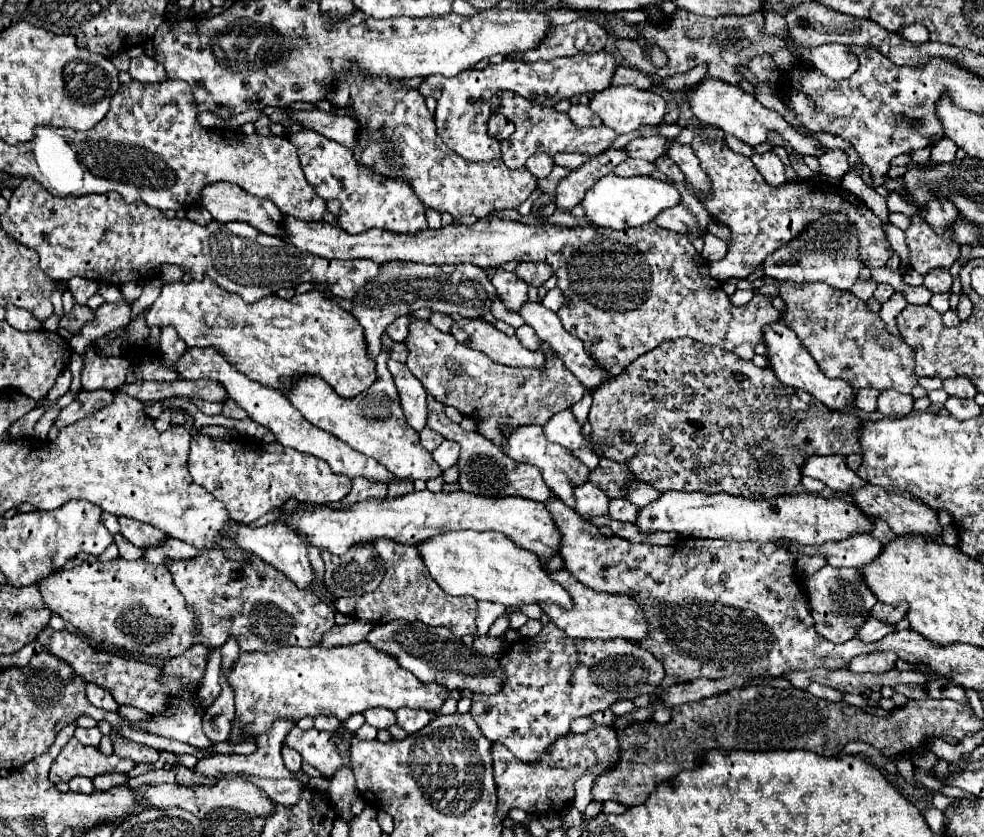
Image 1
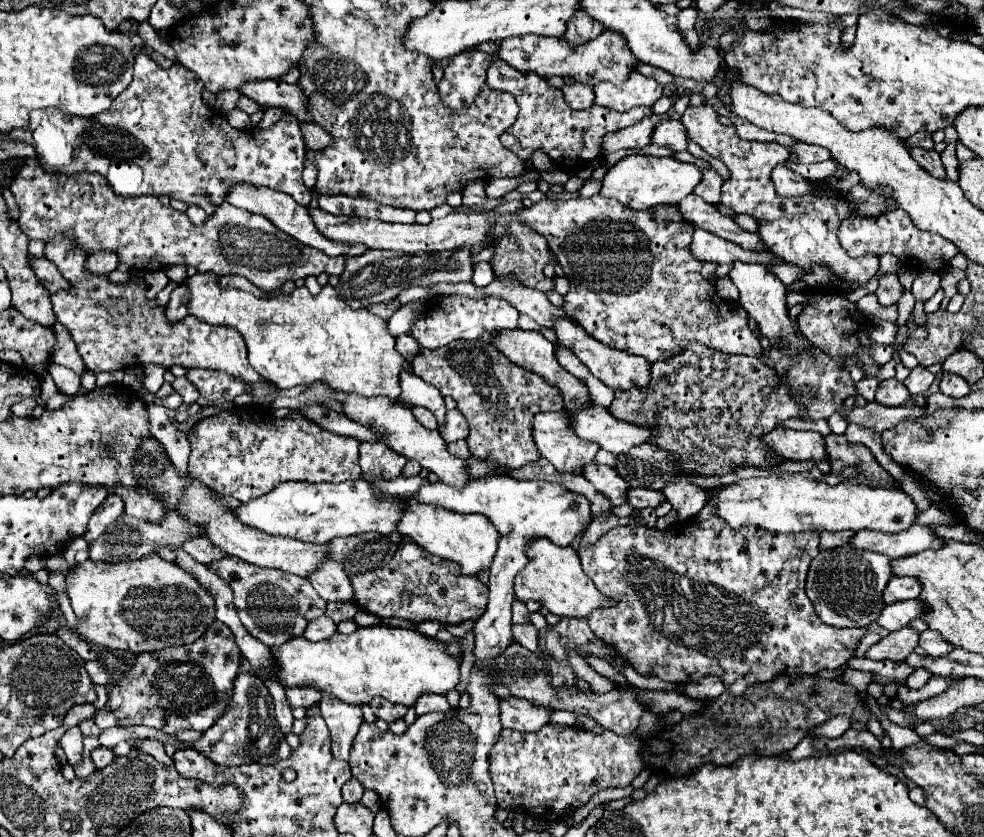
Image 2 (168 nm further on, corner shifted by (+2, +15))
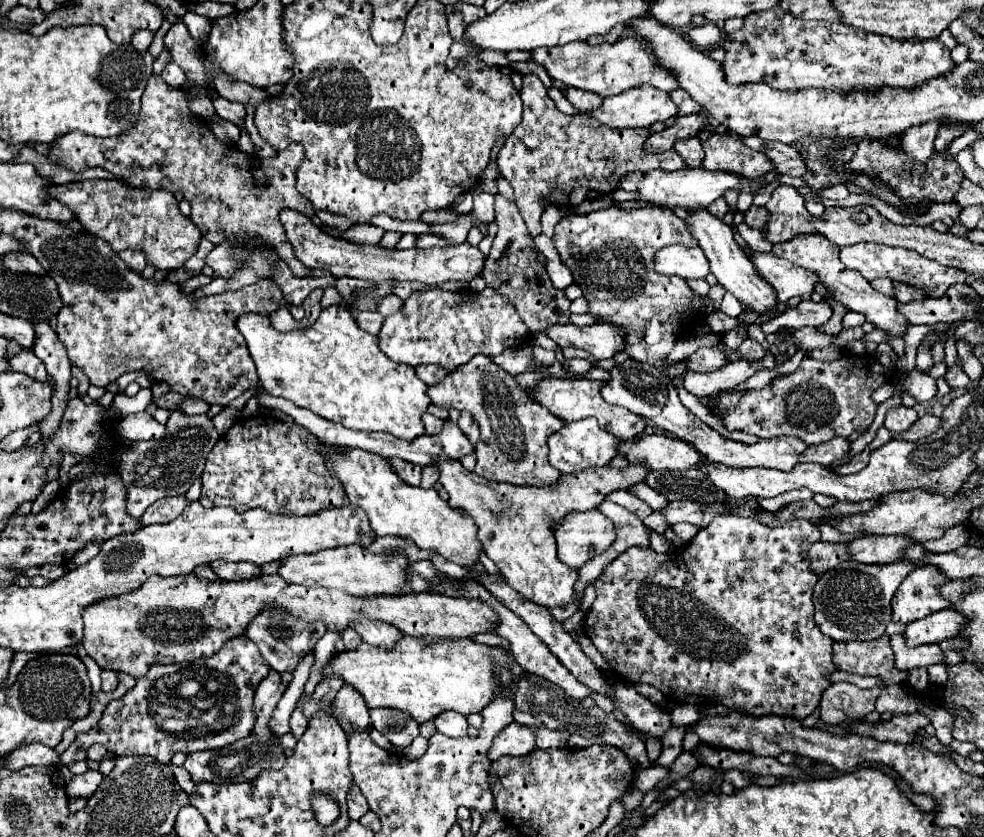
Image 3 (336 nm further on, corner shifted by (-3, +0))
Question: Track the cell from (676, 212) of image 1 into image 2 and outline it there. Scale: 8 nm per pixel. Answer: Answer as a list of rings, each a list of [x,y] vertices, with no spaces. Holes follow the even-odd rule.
[[[694,194],[686,196],[686,198],[678,204],[678,208],[682,210],[682,216],[684,216],[690,224],[694,224],[694,226],[698,226],[698,228],[702,228],[702,230],[708,230],[708,232],[712,232],[712,234],[716,234],[716,236],[720,236],[720,238],[724,238],[724,240],[728,240],[728,242],[734,242],[734,244],[738,244],[738,246],[742,246],[742,248],[746,248],[746,250],[752,250],[752,252],[762,252],[762,250],[766,252],[766,250],[768,250],[768,248],[758,240],[758,234],[756,234],[756,232],[746,232],[746,230],[742,230],[742,228],[734,222],[734,218],[720,214],[716,206],[706,204],[704,200],[700,200],[700,198],[694,196]]]

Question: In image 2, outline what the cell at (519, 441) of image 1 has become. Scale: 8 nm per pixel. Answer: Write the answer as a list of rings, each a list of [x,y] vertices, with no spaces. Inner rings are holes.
[[[540,412],[534,416],[534,442],[540,456],[550,460],[558,472],[574,472],[590,464],[600,450],[598,444],[570,432],[566,412]]]

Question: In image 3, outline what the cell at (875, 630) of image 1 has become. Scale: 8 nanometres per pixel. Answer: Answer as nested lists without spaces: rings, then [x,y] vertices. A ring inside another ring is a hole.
[[[943,609],[935,615],[907,623],[903,637],[907,647],[917,647],[925,643],[937,643],[941,639],[951,639],[959,633],[959,627],[963,627],[963,615],[951,609]]]

